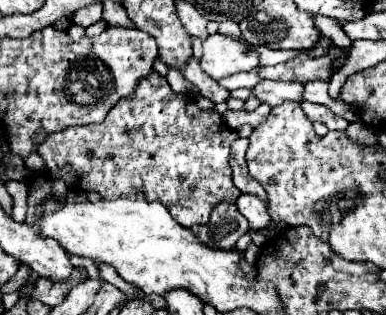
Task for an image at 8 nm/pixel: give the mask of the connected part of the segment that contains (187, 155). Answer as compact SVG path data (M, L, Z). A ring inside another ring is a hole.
M151 73L149 77L145 77L145 79L139 81L137 89L135 89L129 97L123 97L123 99L107 113L107 117L105 117L103 123L99 123L99 125L85 125L85 127L67 127L67 129L63 129L63 131L57 131L55 135L49 135L49 137L47 137L47 141L37 149L37 153L39 153L41 159L45 161L45 173L47 173L49 177L53 177L53 179L63 179L63 181L67 183L67 187L75 187L75 179L77 179L77 187L79 187L81 191L85 191L85 193L87 193L87 191L95 191L95 193L99 193L103 199L117 199L117 197L127 195L127 197L131 197L131 199L143 197L143 199L147 199L147 201L161 201L161 203L169 209L169 213L173 215L173 219L175 219L179 225L191 227L191 225L205 225L205 223L209 221L209 215L211 215L211 211L213 211L215 205L219 205L219 203L223 203L223 201L235 203L237 197L241 195L241 191L233 185L231 167L229 167L229 145L231 145L237 137L239 137L237 131L231 131L231 129L223 123L223 119L221 119L221 115L219 115L217 111L201 111L201 109L197 107L197 103L195 103L195 97L191 97L191 95L181 95L181 93L173 93L173 89L169 87L169 83L167 83L159 73Z

